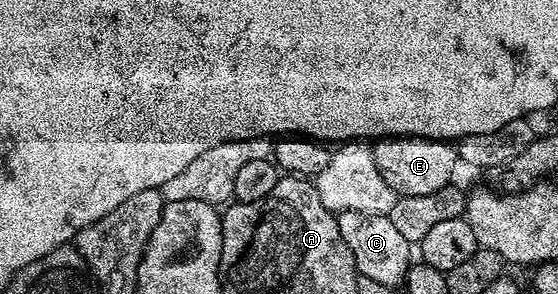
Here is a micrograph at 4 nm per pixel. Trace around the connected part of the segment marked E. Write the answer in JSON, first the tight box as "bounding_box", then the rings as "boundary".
{"bounding_box":[371,136,457,196],"boundary":[[[420,136],[380,138],[374,141],[371,153],[377,162],[377,170],[381,170],[381,178],[385,178],[385,182],[389,182],[399,196],[433,194],[433,190],[441,190],[446,184],[452,183],[451,175],[457,167],[456,149],[450,143],[423,140]]]}

